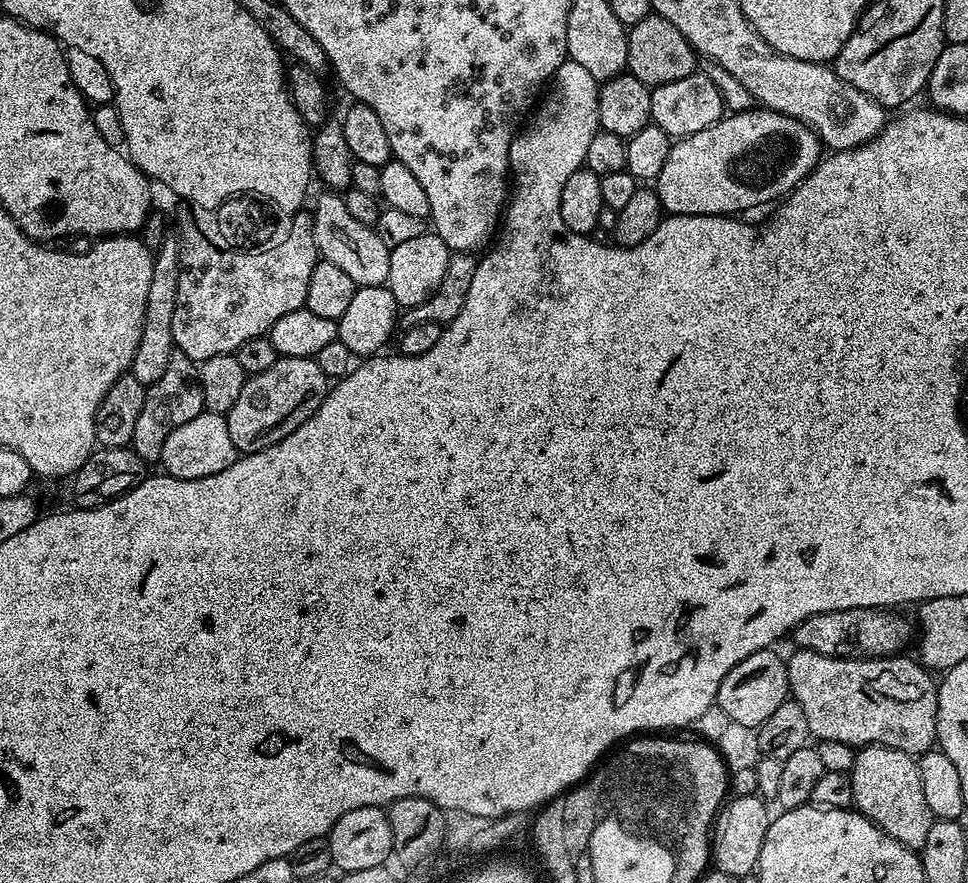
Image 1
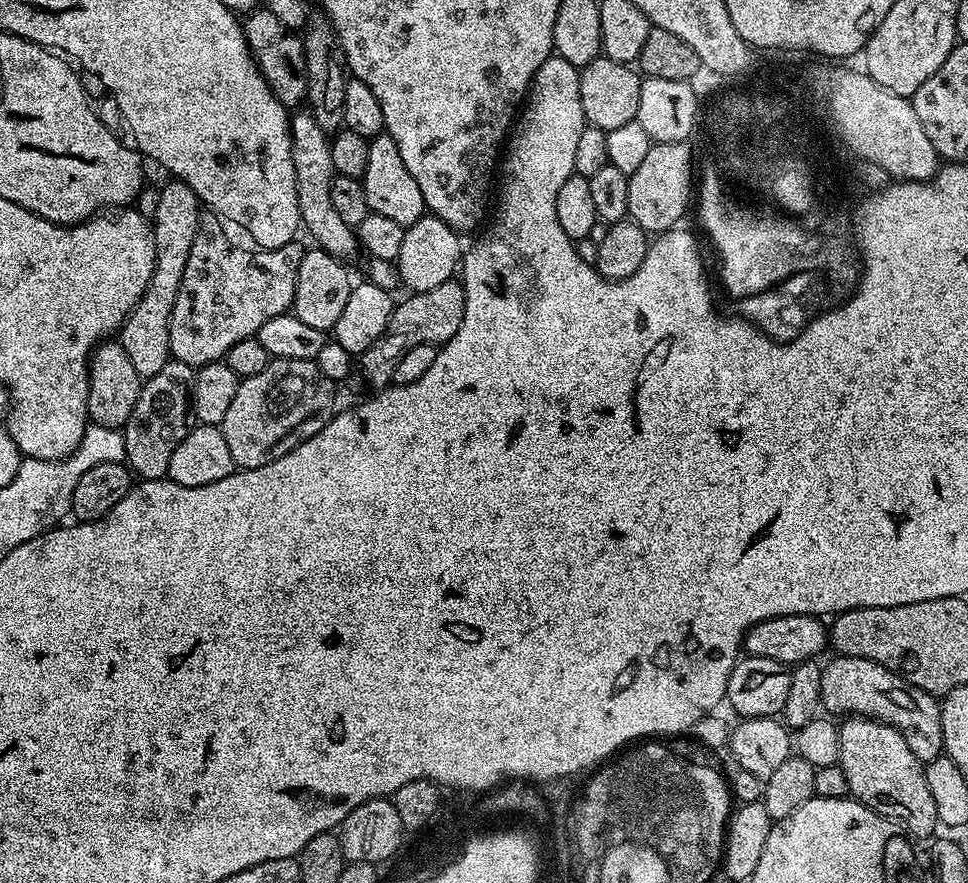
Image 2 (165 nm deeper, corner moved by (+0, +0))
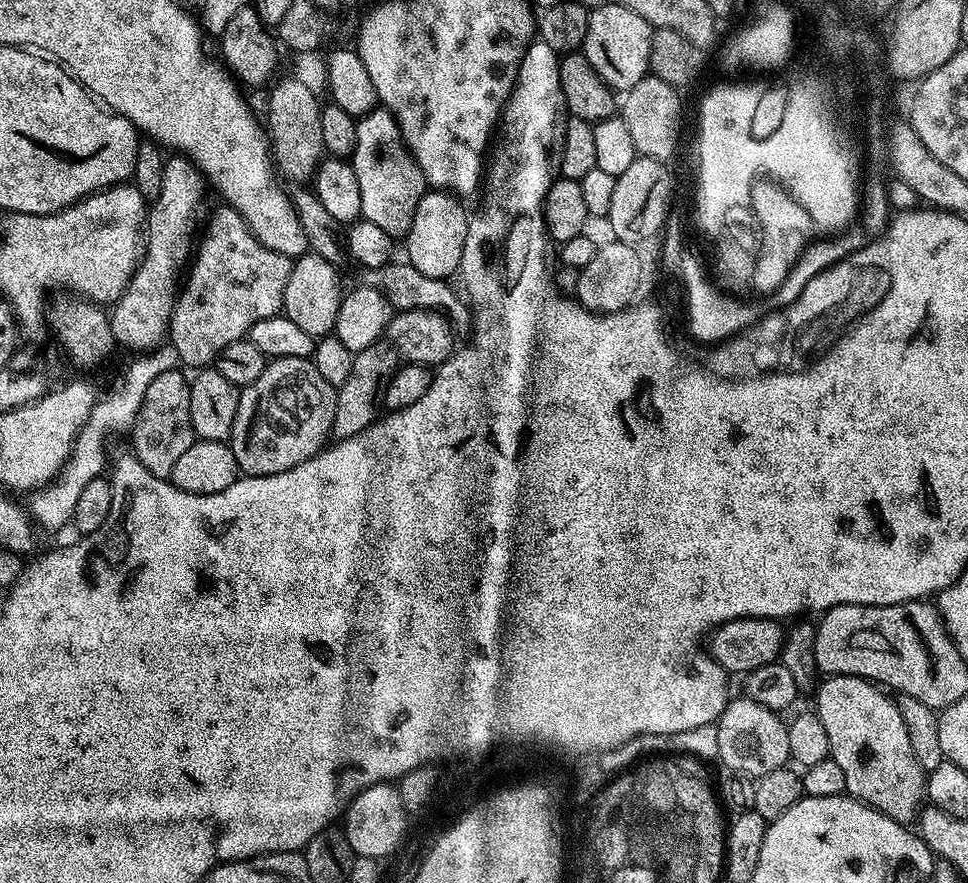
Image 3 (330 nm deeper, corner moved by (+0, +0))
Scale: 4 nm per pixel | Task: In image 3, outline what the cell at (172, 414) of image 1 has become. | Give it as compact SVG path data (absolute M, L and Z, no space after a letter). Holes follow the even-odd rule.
M175 369L163 372L158 378L154 378L154 382L150 382L149 388L146 389L146 394L142 398L142 406L130 429L130 435L132 435L131 451L138 458L138 462L142 462L142 466L146 466L146 470L150 470L150 474L154 474L154 478L159 480L168 480L171 477L174 465L178 463L178 458L182 458L182 454L186 454L186 450L190 450L190 446L198 438L190 422L189 383L189 377L187 375L184 377L180 370Z

